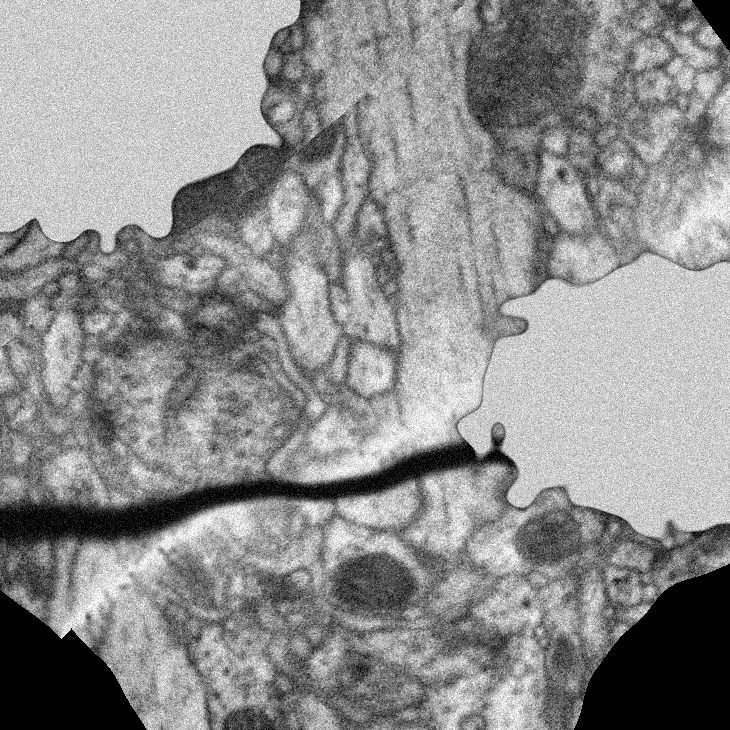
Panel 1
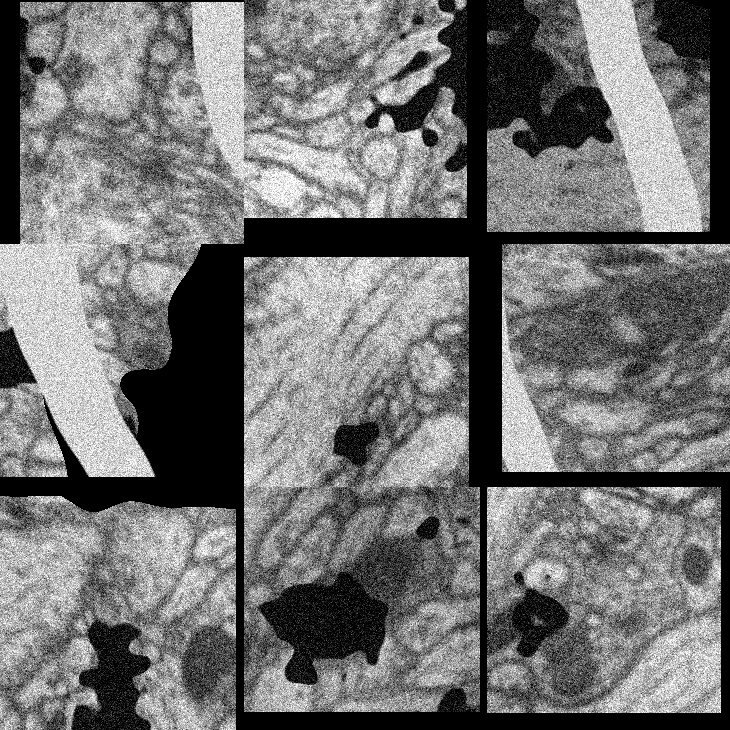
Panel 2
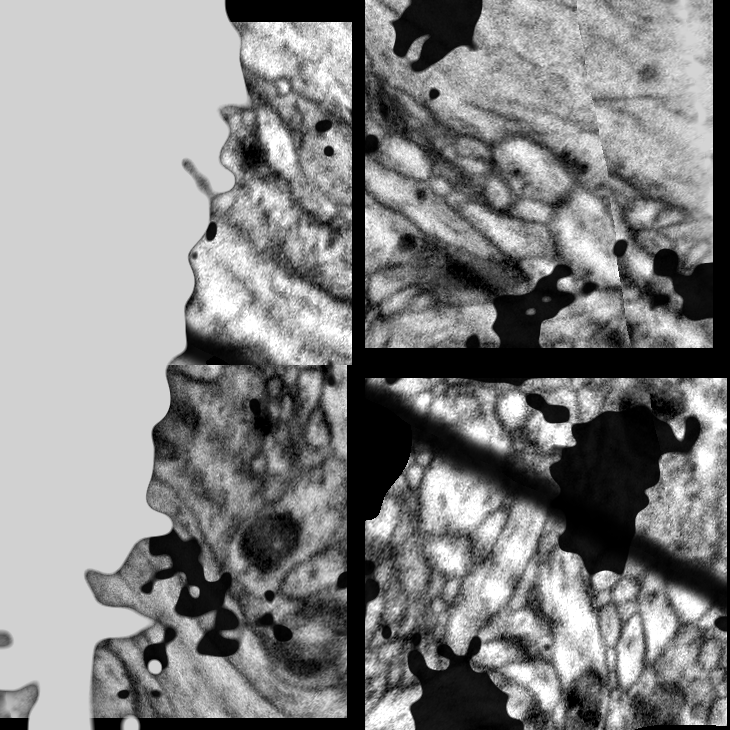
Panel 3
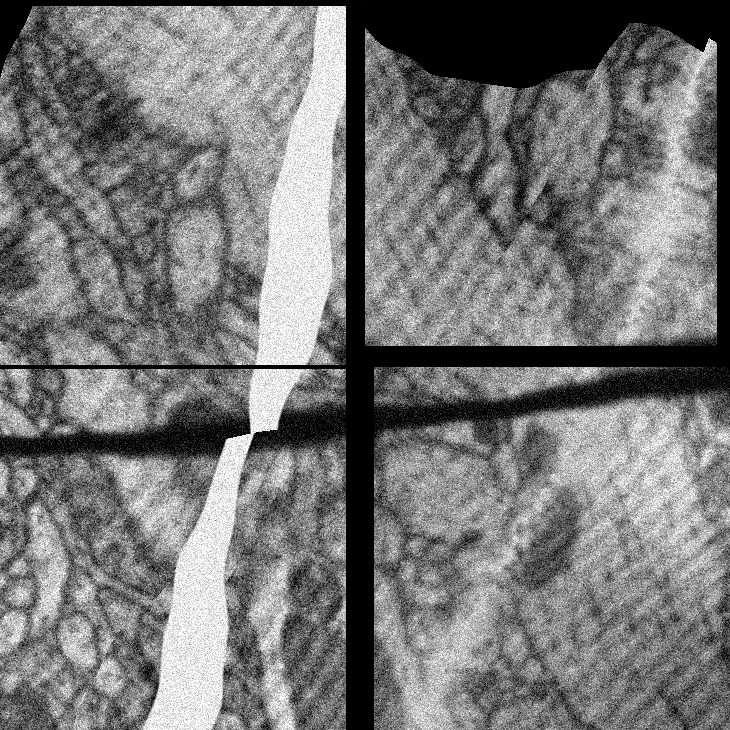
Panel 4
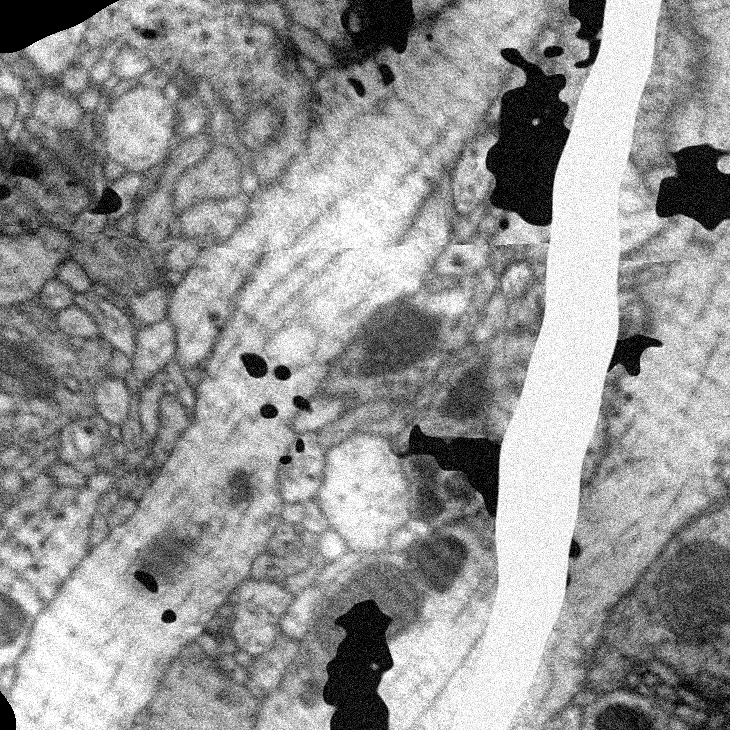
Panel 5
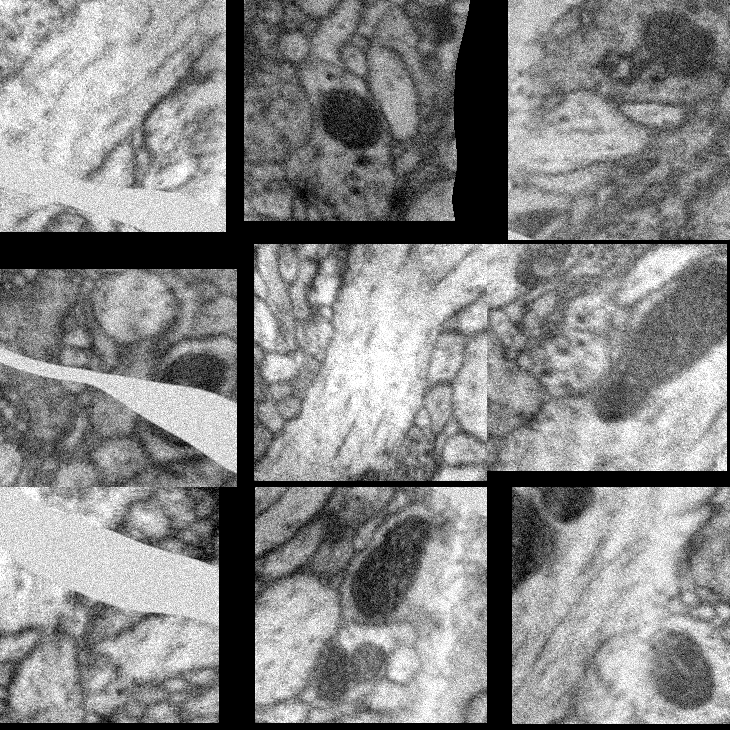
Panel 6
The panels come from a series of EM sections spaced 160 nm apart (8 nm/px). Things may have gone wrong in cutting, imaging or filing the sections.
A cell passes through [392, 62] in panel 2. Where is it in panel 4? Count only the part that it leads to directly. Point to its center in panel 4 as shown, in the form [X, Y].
[77, 638]

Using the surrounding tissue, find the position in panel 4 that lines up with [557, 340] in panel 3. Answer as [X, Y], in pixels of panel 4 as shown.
[131, 380]

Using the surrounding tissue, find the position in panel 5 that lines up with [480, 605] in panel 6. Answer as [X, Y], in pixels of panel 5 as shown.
[659, 420]

